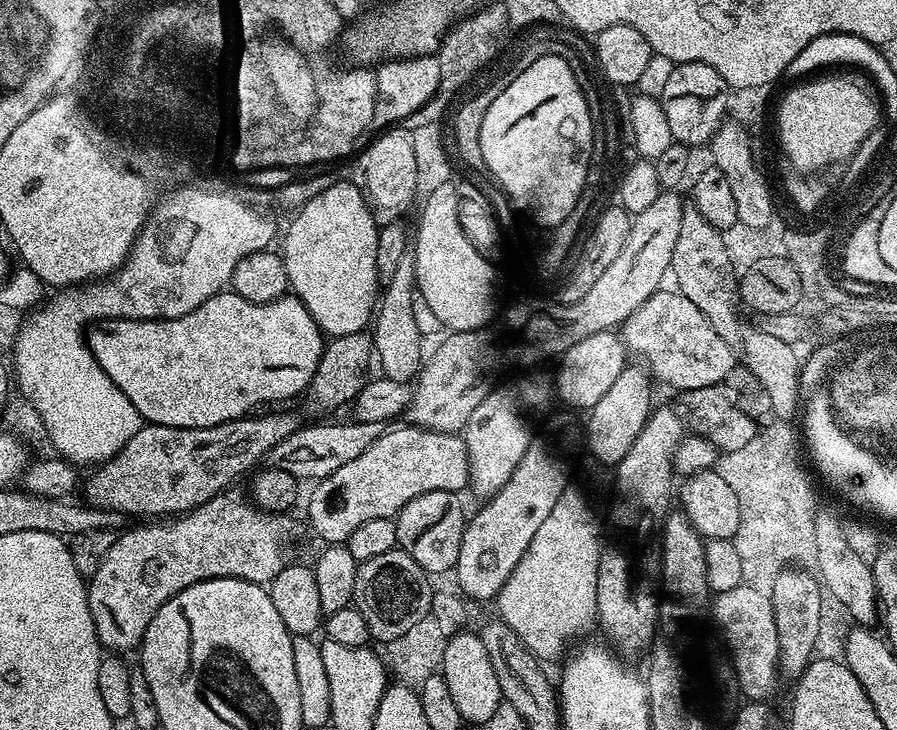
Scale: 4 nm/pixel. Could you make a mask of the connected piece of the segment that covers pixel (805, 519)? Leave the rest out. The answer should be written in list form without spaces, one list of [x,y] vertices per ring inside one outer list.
[[[780,418],[780,420],[775,420],[766,424],[757,429],[757,432],[754,438],[750,438],[749,442],[746,442],[745,445],[739,450],[734,450],[730,453],[727,453],[720,464],[720,473],[721,476],[726,478],[726,482],[730,485],[730,490],[737,495],[738,499],[738,508],[739,508],[739,524],[738,530],[735,532],[732,541],[735,544],[736,553],[739,557],[741,565],[741,580],[742,584],[753,588],[753,591],[759,592],[761,595],[771,597],[774,590],[774,585],[778,580],[778,574],[781,571],[793,564],[801,564],[805,571],[811,573],[816,579],[819,579],[824,570],[820,565],[820,553],[819,553],[819,521],[820,511],[822,510],[821,505],[818,505],[818,498],[810,486],[810,480],[802,468],[802,462],[800,460],[800,452],[802,456],[802,450],[800,447],[800,436],[798,433],[797,425],[793,422],[788,422],[786,418]]]

